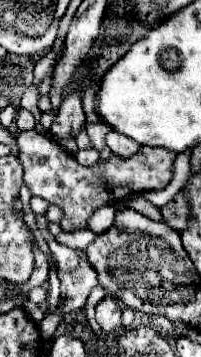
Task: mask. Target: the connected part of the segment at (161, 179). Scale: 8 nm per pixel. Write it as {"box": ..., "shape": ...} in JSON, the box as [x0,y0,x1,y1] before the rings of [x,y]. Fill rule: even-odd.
{"box":[16,130,176,232],"shape":[[[38,130],[18,132],[16,140],[18,140],[18,148],[20,148],[18,158],[22,160],[22,166],[24,166],[24,182],[30,188],[32,196],[40,196],[40,198],[48,200],[50,204],[56,204],[64,212],[64,218],[60,222],[62,232],[76,232],[76,230],[88,228],[90,216],[102,206],[114,204],[118,200],[126,200],[128,196],[138,194],[138,192],[162,190],[172,178],[172,164],[176,158],[176,152],[170,152],[166,148],[140,148],[138,154],[134,154],[130,158],[122,158],[122,156],[112,154],[108,160],[98,160],[94,166],[82,166],[56,140],[48,138],[46,134],[40,134]]]}

